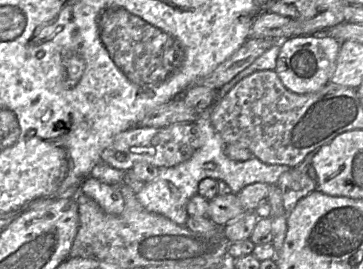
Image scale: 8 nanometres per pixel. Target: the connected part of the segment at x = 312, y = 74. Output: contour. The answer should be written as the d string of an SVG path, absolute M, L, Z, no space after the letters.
M327 34L300 35L282 40L276 61L275 72L282 84L296 94L315 93L330 82L340 41Z

